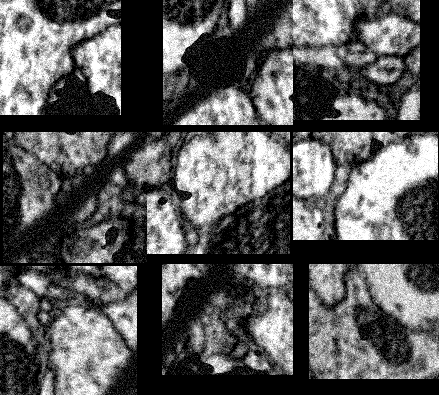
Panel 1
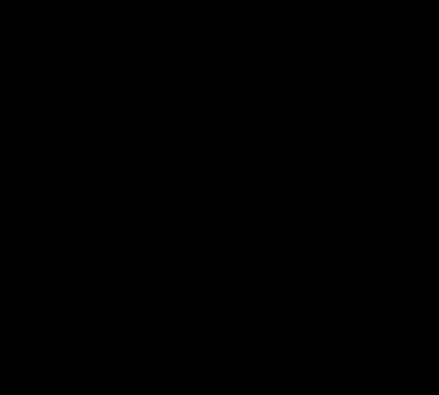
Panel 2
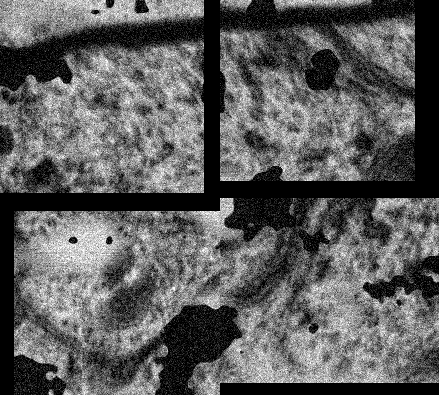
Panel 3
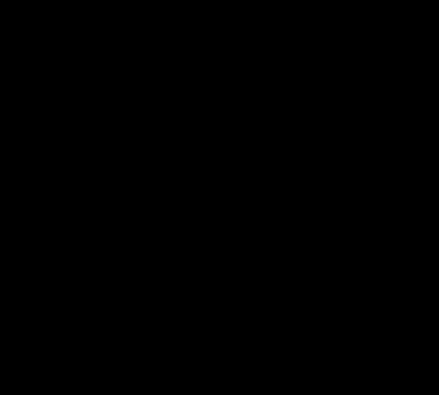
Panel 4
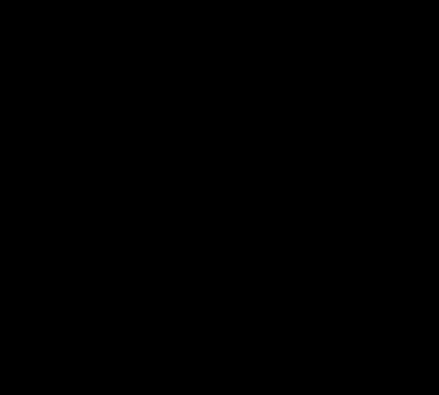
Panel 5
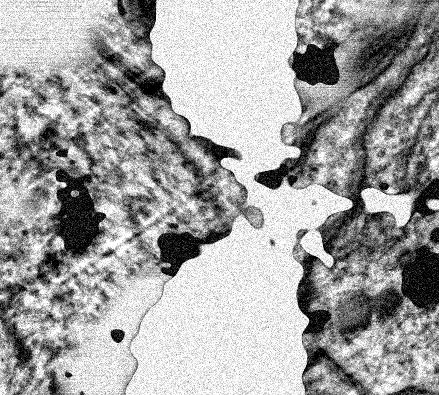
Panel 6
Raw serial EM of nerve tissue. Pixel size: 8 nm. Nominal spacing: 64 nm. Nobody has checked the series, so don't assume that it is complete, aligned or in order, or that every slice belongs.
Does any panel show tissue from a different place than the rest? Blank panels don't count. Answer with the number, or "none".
1

